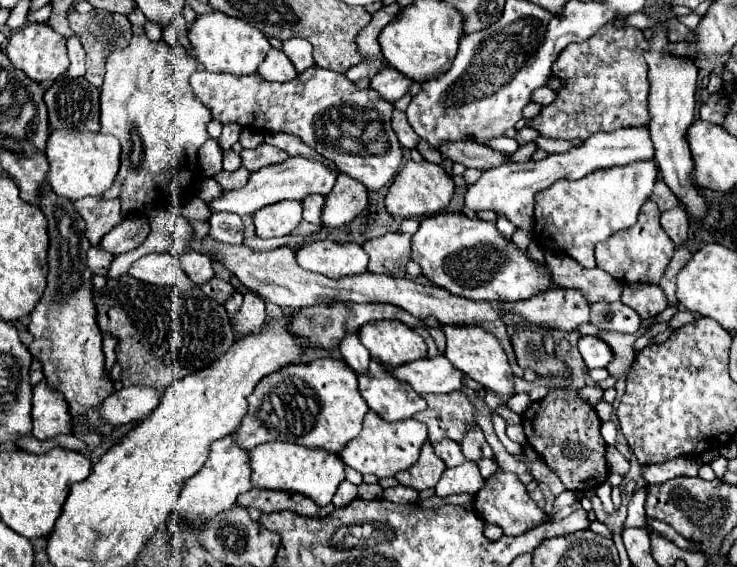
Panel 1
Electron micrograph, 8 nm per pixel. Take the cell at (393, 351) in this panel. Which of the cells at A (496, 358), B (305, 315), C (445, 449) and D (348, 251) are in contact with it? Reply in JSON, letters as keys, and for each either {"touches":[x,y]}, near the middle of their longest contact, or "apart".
{"A":"apart","B":{"touches":[390,319]},"C":"apart","D":"apart"}

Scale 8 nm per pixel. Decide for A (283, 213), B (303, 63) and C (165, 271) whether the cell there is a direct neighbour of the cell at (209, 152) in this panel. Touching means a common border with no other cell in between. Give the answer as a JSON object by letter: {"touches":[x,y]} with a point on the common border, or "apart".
{"A":"apart","B":"apart","C":"apart"}

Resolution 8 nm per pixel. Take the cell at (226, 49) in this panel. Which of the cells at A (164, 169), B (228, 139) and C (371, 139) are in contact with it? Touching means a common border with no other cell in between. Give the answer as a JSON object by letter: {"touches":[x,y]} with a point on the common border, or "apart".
{"A":{"touches":[197,60]},"B":"apart","C":{"touches":[227,72]}}

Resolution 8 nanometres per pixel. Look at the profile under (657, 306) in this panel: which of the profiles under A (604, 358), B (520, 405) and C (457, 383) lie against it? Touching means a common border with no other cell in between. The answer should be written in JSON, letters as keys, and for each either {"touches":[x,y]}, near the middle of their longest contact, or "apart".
{"A":"apart","B":"apart","C":"apart"}

